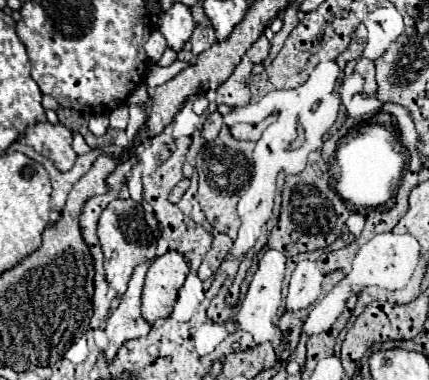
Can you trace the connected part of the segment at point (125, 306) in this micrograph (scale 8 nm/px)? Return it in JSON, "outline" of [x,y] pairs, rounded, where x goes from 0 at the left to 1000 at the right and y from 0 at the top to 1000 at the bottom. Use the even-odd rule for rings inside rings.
{"outline":[[[338,684],[310,711],[310,726],[301,737],[301,758],[282,779],[277,811],[249,842],[245,879],[254,889],[254,911],[249,911],[245,932],[254,947],[273,932],[277,911],[291,895],[338,884],[352,868],[352,853],[329,832],[329,758],[333,758],[333,732],[338,732],[347,695],[352,689]]]}

